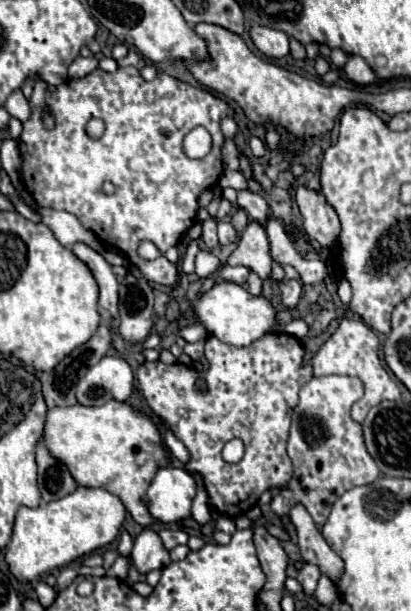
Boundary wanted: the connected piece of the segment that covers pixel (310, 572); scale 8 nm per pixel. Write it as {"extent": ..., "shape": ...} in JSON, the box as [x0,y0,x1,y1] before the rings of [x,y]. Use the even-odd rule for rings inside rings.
{"extent":[296,563,322,595],"shape":[[[304,563],[302,569],[298,569],[296,579],[298,579],[300,585],[304,587],[304,593],[306,593],[306,595],[312,595],[312,593],[314,593],[320,575],[322,575],[322,573],[320,573],[320,567],[318,567],[318,565],[312,565],[312,563]]]}

